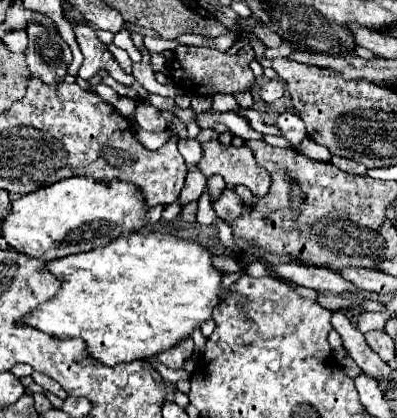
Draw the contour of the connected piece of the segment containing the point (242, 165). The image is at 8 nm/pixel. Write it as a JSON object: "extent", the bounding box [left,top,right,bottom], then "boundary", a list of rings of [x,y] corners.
{"extent":[197,139,271,197],"boundary":[[[211,139],[207,143],[203,143],[203,157],[197,163],[197,169],[209,179],[211,175],[221,175],[225,179],[225,183],[231,185],[245,185],[253,195],[257,197],[265,197],[269,193],[271,187],[271,177],[269,173],[265,173],[265,169],[261,169],[255,163],[253,151],[247,145],[235,147],[235,145],[221,145],[219,139]]]}

